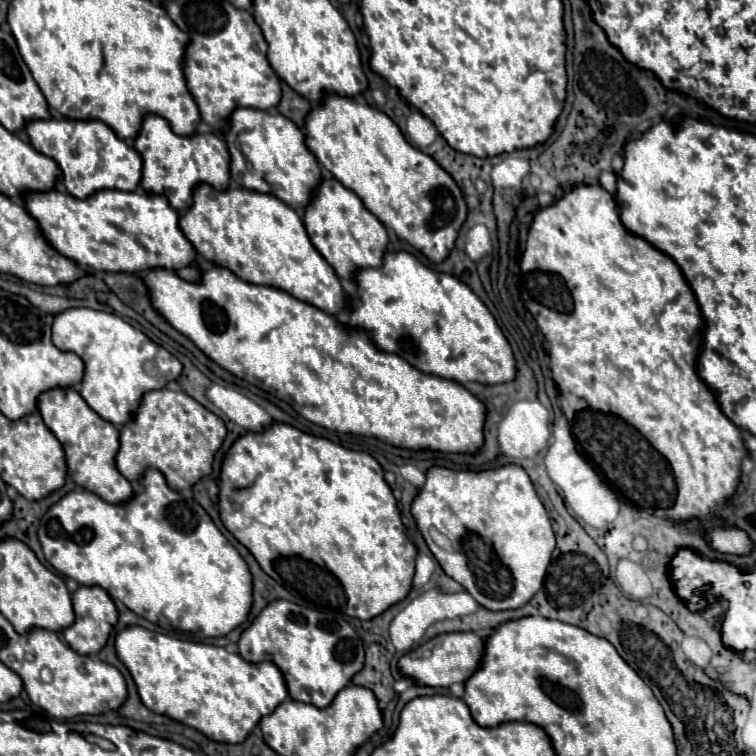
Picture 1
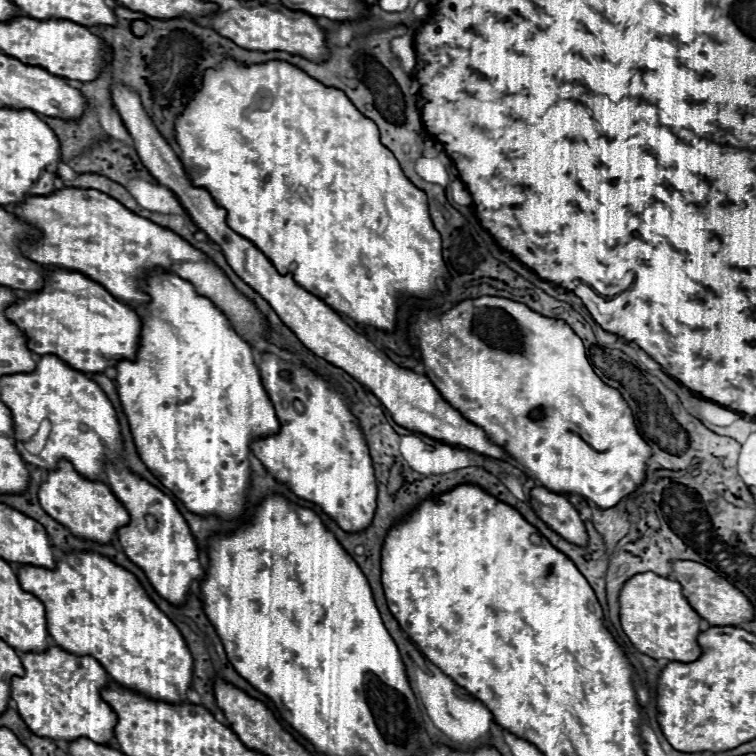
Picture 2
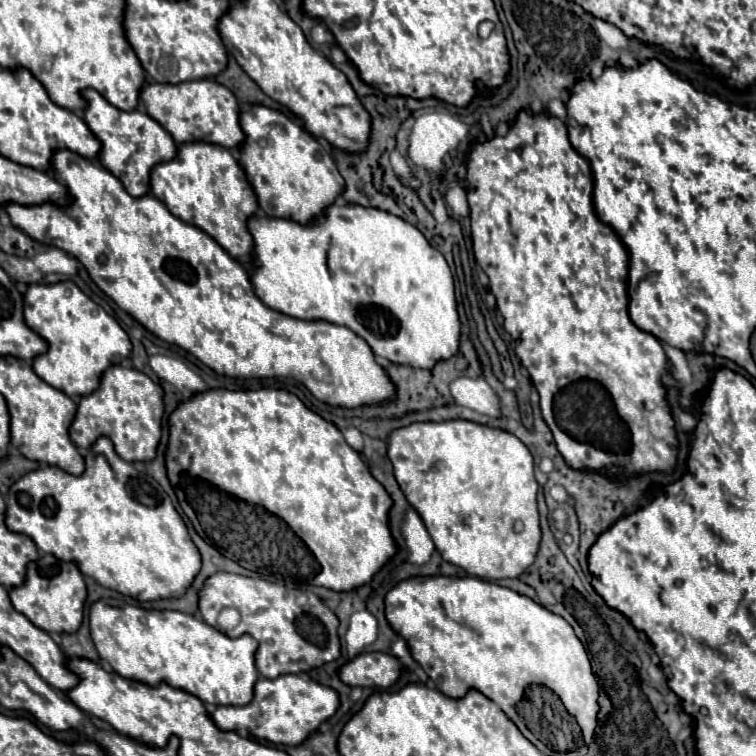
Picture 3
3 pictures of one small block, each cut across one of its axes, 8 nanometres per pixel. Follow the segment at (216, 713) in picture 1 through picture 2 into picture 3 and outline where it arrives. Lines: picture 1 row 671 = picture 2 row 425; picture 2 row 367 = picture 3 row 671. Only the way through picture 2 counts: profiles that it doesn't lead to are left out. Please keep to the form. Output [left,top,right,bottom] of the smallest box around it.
[88,600,258,706]

